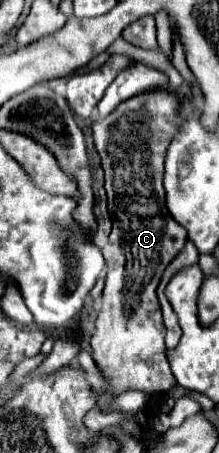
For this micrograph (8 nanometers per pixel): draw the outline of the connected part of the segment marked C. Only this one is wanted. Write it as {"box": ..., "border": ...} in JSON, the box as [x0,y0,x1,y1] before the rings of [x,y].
{"box":[91,87,187,397],"border":[[[173,87],[149,89],[149,93],[139,93],[123,101],[109,117],[93,123],[93,139],[105,171],[105,191],[113,229],[103,247],[107,279],[91,347],[113,395],[139,389],[153,397],[167,393],[175,385],[165,355],[165,325],[155,289],[163,269],[187,241],[185,229],[181,229],[165,209],[163,189],[163,161],[167,147],[183,125],[183,99],[185,97]]]}

